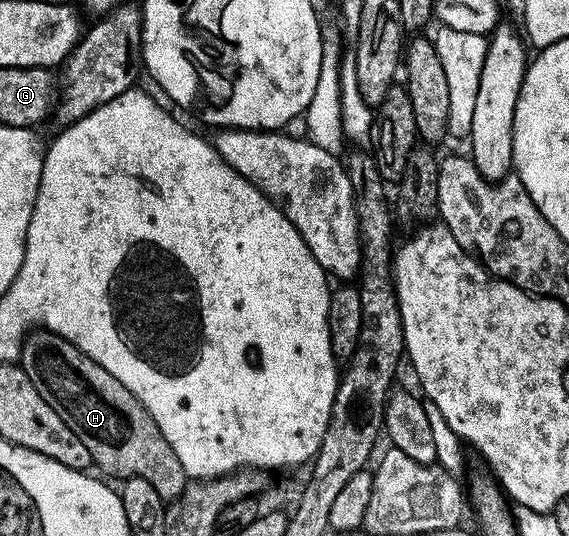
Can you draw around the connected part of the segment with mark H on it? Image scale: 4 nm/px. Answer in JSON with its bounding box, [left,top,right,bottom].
[18,331,190,503]

